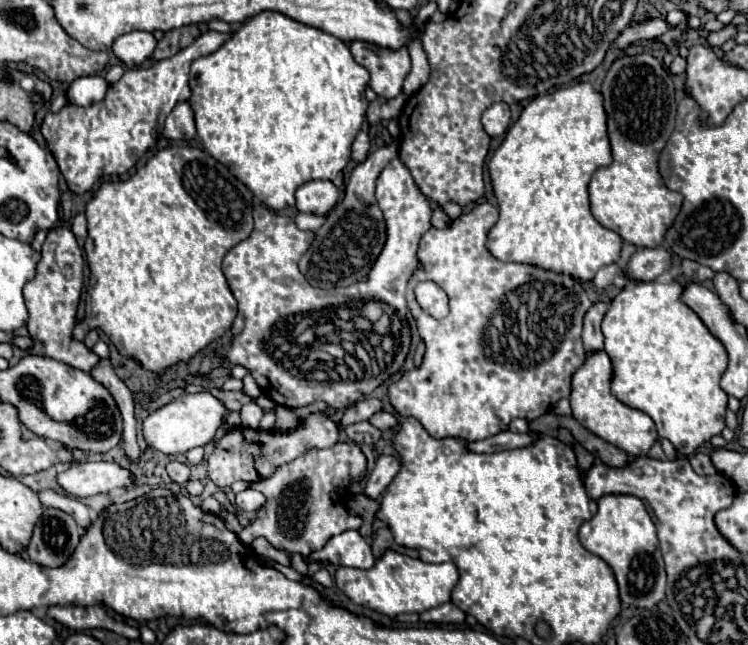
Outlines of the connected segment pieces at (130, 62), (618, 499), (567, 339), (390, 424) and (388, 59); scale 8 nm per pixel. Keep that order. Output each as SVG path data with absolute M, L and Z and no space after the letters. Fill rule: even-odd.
M130 31L116 37L112 43L114 55L122 63L126 63L126 67L142 65L146 59L150 59L154 47L156 47L156 39L148 31Z
M604 495L598 501L598 513L580 527L580 543L604 559L618 583L620 601L628 607L650 609L664 599L666 571L658 547L656 525L644 503L632 495Z
M480 203L470 213L450 221L444 229L430 227L420 239L420 267L408 281L406 299L418 333L426 343L426 353L420 367L406 371L388 387L388 399L402 417L416 417L436 439L458 437L468 443L480 441L506 431L508 423L516 417L532 421L548 413L558 399L570 395L570 379L586 359L580 339L582 319L592 305L586 291L578 281L572 281L572 285L566 283L570 281L566 275L498 261L486 249L486 235L496 221L498 209L490 203ZM420 281L434 281L444 289L450 299L448 317L434 319L420 309L414 299L414 287Z
M378 411L378 413L374 413L368 421L370 421L374 427L378 427L378 429L394 429L394 427L398 425L396 417L390 415L390 413L386 413L386 411Z
M354 41L350 43L350 51L356 63L360 63L370 73L370 87L380 97L394 99L402 93L402 83L410 73L410 55L406 47L390 51Z

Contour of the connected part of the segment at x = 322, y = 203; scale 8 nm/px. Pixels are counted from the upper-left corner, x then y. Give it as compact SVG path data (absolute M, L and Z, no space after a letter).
M308 181L296 191L296 207L302 213L326 215L336 205L338 195L332 181Z

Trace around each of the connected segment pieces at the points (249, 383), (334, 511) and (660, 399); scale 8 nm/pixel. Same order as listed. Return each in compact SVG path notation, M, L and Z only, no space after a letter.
M246 375L246 377L242 379L242 383L244 383L244 387L242 387L242 393L244 393L244 395L248 395L248 397L252 397L252 399L256 399L258 395L262 395L260 387L254 383L254 379L252 379L250 375Z
M336 443L328 449L314 449L290 463L284 463L274 471L274 475L270 475L270 479L250 483L252 489L266 497L266 503L258 509L256 519L238 533L238 539L250 545L252 539L264 537L274 549L300 553L302 557L308 557L312 551L320 551L334 535L348 529L360 529L362 519L348 513L338 491L362 481L364 475L366 455L356 443Z
M650 281L650 283L636 283L636 285L630 285L626 289L622 289L610 303L608 311L606 311L606 317L602 321L602 333L604 333L604 351L608 353L610 361L612 361L612 381L610 381L610 389L612 389L612 395L622 401L624 405L628 407L634 407L634 409L640 409L644 413L648 413L654 423L656 423L656 429L658 429L658 435L668 439L676 451L680 455L692 455L702 443L710 441L710 437L718 435L722 429L724 429L724 413L726 413L726 401L728 401L728 395L720 389L720 377L722 373L726 371L726 365L728 365L728 355L726 355L726 349L722 347L722 341L716 339L710 329L702 323L702 319L686 305L682 303L680 299L682 295L682 285L672 281L672 283L660 283L660 281Z

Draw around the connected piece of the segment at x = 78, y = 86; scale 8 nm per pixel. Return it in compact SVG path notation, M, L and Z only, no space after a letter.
M100 75L78 77L68 89L68 101L80 107L90 107L92 103L98 103L104 99L106 89L108 89L108 83Z

